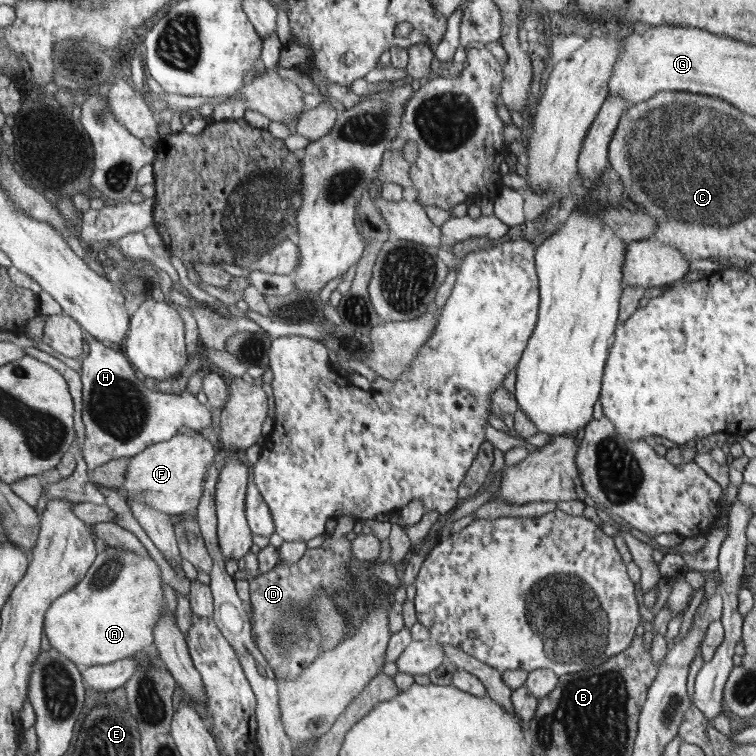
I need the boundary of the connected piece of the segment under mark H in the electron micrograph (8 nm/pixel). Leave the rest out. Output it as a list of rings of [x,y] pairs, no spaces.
[[[84,332],[83,341],[88,344],[88,356],[82,362],[82,422],[84,423],[84,449],[83,459],[88,469],[106,465],[117,459],[130,459],[158,442],[166,442],[177,435],[179,428],[186,426],[190,431],[204,430],[211,424],[211,414],[201,397],[189,394],[188,390],[182,390],[180,395],[167,394],[162,390],[148,389],[144,387],[144,378],[137,378],[136,367],[118,347],[106,346],[92,335]]]

